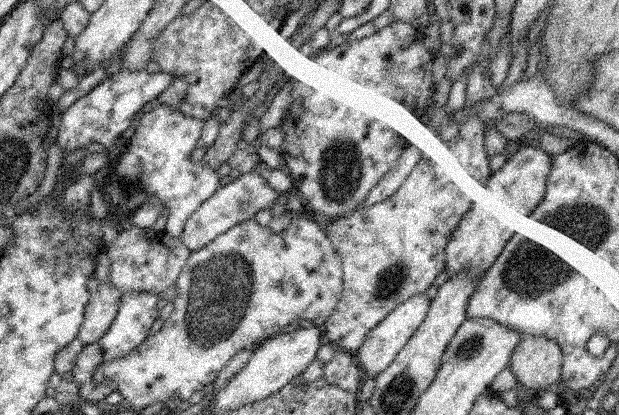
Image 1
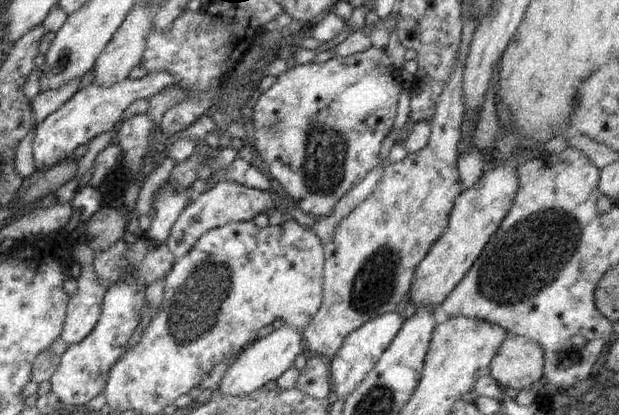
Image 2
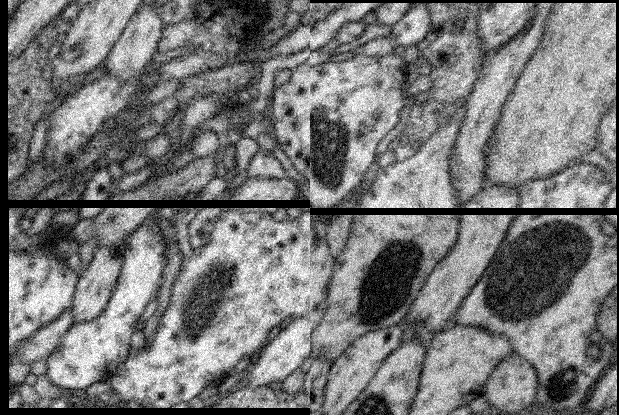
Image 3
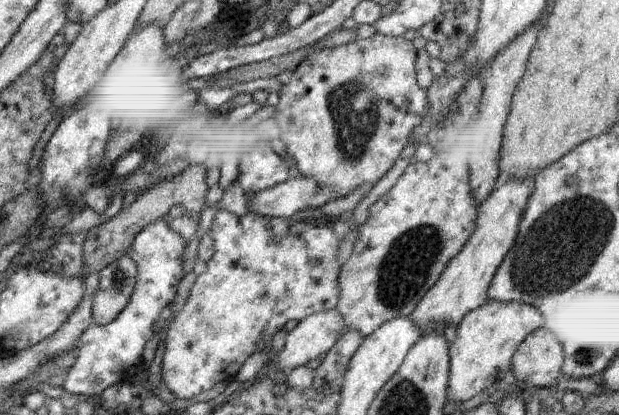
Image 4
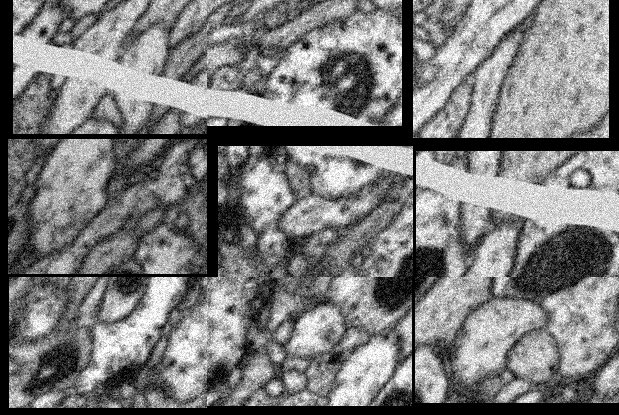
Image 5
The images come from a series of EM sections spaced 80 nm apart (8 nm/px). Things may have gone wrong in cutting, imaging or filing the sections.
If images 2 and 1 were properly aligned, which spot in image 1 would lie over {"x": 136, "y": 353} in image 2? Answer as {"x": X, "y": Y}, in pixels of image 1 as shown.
{"x": 153, "y": 351}

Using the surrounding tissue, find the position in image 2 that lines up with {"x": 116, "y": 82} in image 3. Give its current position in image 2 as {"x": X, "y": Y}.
{"x": 96, "y": 100}

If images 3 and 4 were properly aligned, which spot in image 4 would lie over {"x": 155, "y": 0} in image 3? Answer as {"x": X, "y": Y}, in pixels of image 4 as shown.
{"x": 162, "y": 4}

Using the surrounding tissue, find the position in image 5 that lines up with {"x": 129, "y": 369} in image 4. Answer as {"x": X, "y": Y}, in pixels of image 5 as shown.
{"x": 136, "y": 367}

